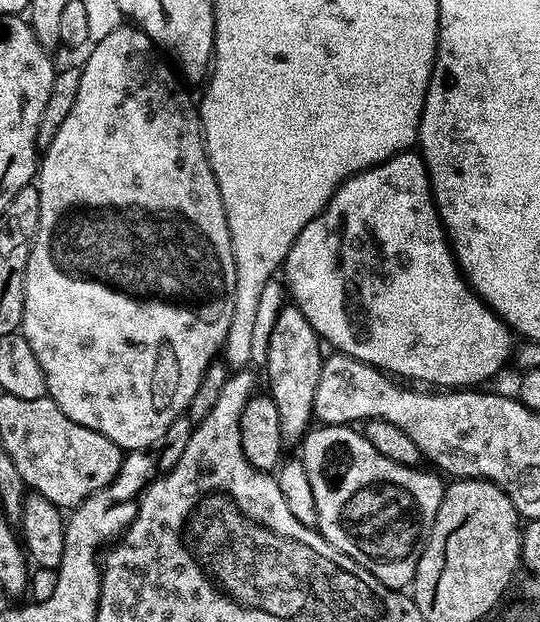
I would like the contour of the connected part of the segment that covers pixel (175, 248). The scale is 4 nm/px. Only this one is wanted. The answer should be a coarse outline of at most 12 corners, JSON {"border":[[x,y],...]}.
{"border":[[131,23],[38,161],[22,332],[121,451],[234,319],[202,113]]}

